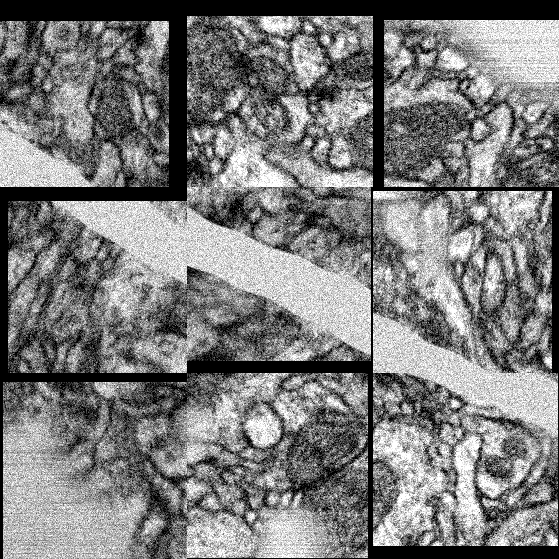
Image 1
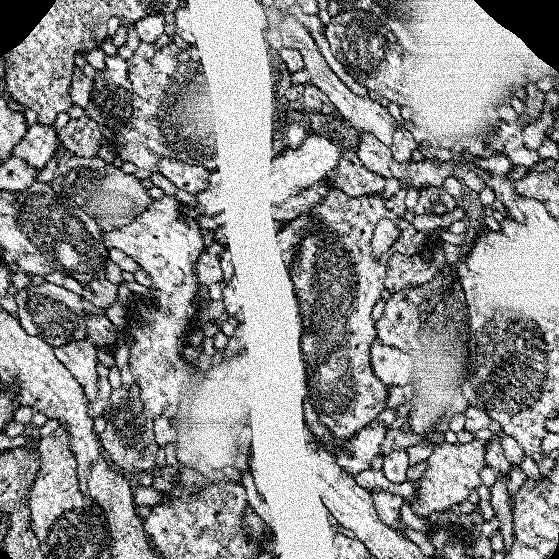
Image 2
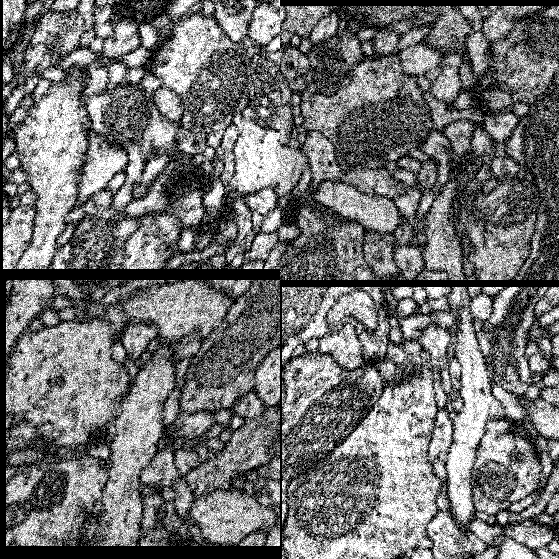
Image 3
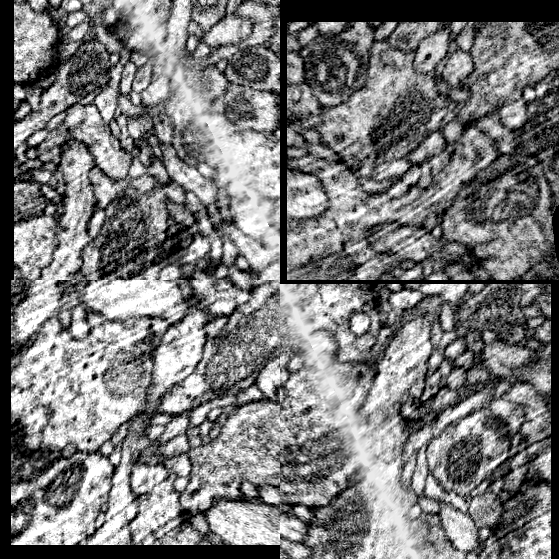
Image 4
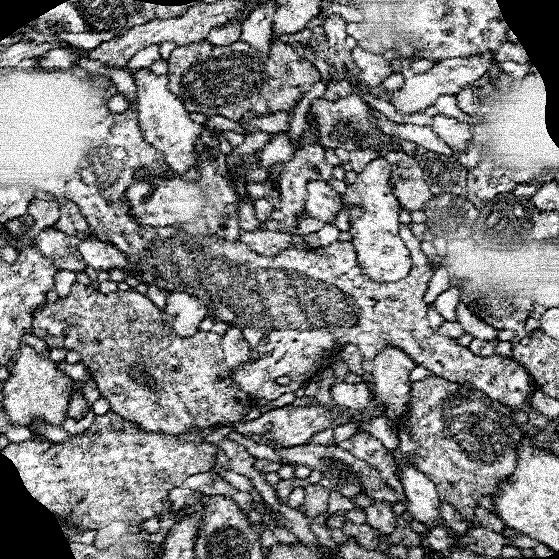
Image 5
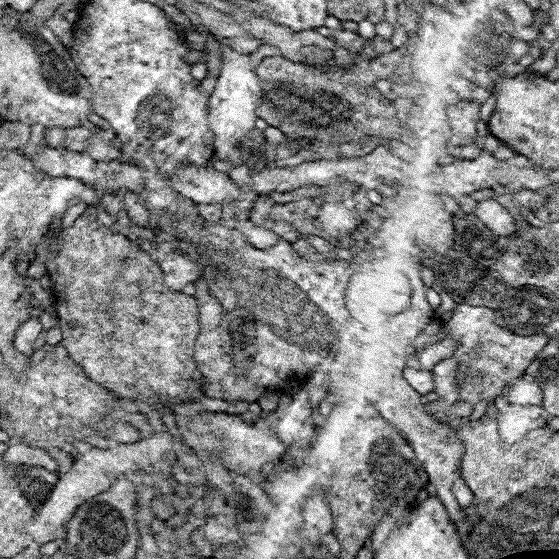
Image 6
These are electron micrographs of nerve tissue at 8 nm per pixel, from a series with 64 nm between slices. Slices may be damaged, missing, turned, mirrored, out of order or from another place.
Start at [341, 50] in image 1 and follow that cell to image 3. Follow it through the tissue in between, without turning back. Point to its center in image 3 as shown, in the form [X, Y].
[325, 30]

